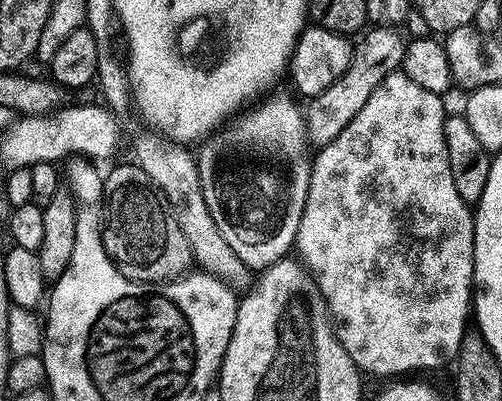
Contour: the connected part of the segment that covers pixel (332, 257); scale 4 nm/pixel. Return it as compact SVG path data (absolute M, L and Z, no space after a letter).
M440 97L435 101L435 109L431 109L431 105L423 105L423 109L415 109L415 105L368 105L361 107L361 111L357 111L357 115L349 123L349 127L345 127L345 131L341 131L337 135L339 141L333 139L328 145L322 146L314 154L313 164L311 167L311 182L309 183L309 195L305 203L305 211L301 215L301 223L297 227L297 235L295 236L294 248L299 249L298 256L301 258L311 276L315 278L316 283L319 285L319 293L327 300L327 307L331 311L331 316L334 318L337 325L337 332L341 343L345 347L345 351L349 351L349 359L353 359L353 363L364 374L380 373L383 377L394 378L396 375L419 375L422 369L439 369L442 365L447 365L456 360L459 355L459 348L463 342L464 333L469 329L469 314L473 309L473 282L475 279L475 219L473 216L472 206L465 199L461 199L461 194L457 192L457 187L453 183L453 171L449 171L449 159L445 151L445 139L443 138L443 119L445 116L445 101Z

